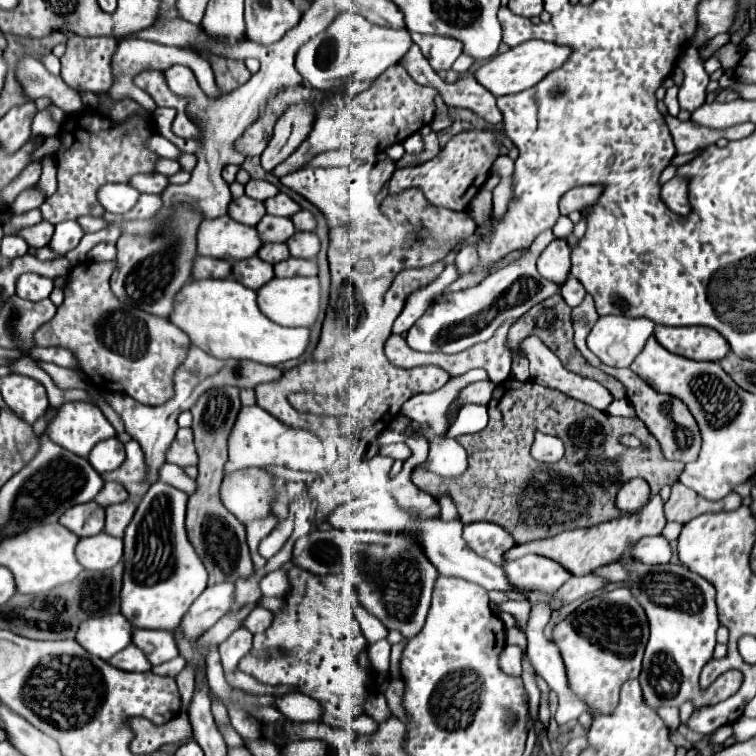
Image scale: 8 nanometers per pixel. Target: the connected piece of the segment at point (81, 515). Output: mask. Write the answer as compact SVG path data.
M92 501L88 505L74 505L72 509L68 509L68 513L64 513L64 517L60 517L60 523L78 537L98 535L100 531L104 531L106 509Z

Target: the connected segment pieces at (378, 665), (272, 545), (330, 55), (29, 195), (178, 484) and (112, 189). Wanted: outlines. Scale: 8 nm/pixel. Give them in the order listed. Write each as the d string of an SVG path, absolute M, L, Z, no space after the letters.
M386 638L371 644L367 650L371 665L378 673L387 673L390 667L391 645Z
M292 519L280 521L280 525L266 539L262 539L262 543L260 543L260 555L266 557L266 559L274 557L282 549L282 545L286 543L286 539L292 535L292 527L294 527Z
M344 11L332 21L332 25L312 37L304 47L300 47L300 53L296 55L296 67L304 79L308 79L310 87L330 91L344 87L352 81L372 81L380 73L384 73L390 65L398 63L398 59L410 49L412 39L406 29L394 31L380 25L374 25L360 17L358 13Z
M32 187L32 189L26 189L26 191L22 191L22 193L16 197L16 201L10 205L10 213L14 213L14 215L26 213L26 211L30 211L30 209L36 209L42 201L44 201L44 195L42 195L42 193L34 191L34 187Z
M164 463L164 465L158 469L158 473L160 473L160 481L162 481L162 483L168 483L168 485L172 485L172 487L176 487L176 489L188 493L188 495L192 495L194 489L196 489L196 481L190 479L178 465Z
M108 183L98 191L98 199L108 213L124 215L138 203L140 191L128 183Z

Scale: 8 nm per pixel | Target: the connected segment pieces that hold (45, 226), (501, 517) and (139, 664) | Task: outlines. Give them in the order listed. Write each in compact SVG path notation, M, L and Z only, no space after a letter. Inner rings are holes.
M40 221L38 225L32 225L32 227L22 229L18 235L24 237L30 247L38 249L38 247L44 247L44 245L50 243L52 233L54 233L54 225L48 223L48 221Z
M508 379L502 387L496 387L488 403L488 415L490 421L482 433L458 437L468 454L468 471L462 477L442 479L418 465L412 471L412 481L432 497L448 493L458 507L462 523L492 521L502 525L516 543L614 519L620 515L616 495L626 481L642 477L658 493L664 485L676 483L684 469L684 463L668 461L662 455L656 437L648 433L644 421L612 417L532 381L520 383ZM536 431L556 435L564 441L566 455L562 461L552 465L534 461L530 445ZM622 435L642 437L646 447L626 447L620 443Z
M128 645L128 649L124 649L122 653L116 653L116 657L112 657L108 663L122 671L150 671L152 669L152 663L144 657L144 653L136 645Z

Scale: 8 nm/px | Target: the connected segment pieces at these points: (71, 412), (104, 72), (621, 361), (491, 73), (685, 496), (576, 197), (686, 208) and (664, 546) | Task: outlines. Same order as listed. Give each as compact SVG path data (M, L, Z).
M90 403L62 405L54 421L48 425L48 437L80 457L88 457L96 443L114 435L114 427L106 421L102 411Z
M110 35L110 37L92 37L92 39L68 39L66 43L66 53L62 55L62 79L74 87L74 89L86 89L92 93L100 93L100 91L108 91L112 87L112 83L116 81L116 73L114 73L114 63L112 57L116 53L120 45L120 39Z
M606 315L588 335L588 349L610 367L630 367L654 333L654 323L644 317Z
M532 39L532 41L520 43L514 49L508 49L506 53L492 57L488 63L478 67L474 77L478 79L480 85L484 85L496 97L508 95L508 93L520 93L524 89L534 87L548 73L560 69L560 65L564 65L564 61L568 61L570 55L572 55L572 47L562 47L562 45L552 45L552 43L546 43L546 41Z
M680 481L672 485L670 499L664 505L664 513L668 521L678 521L678 523L688 523L690 519L702 515L702 513L716 513L716 511L734 511L742 505L742 497L738 493L726 495L720 501L708 501L700 499L692 489L684 487Z
M580 185L564 193L560 199L560 215L570 215L574 211L582 211L594 205L604 191L604 185Z
M674 177L668 183L662 185L662 201L666 203L668 209L672 209L678 215L688 215L690 213L690 203L688 203L688 181L682 177Z
M662 535L644 537L642 541L638 541L636 549L630 555L648 565L658 565L658 563L668 563L672 559L672 547L668 539Z

